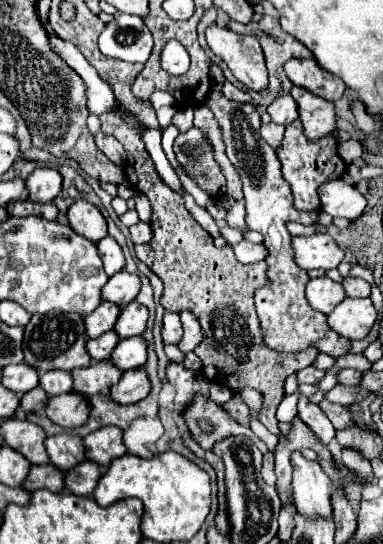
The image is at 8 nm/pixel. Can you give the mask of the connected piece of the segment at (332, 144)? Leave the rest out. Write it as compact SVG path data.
M293 120L291 124L287 124L281 146L277 148L277 156L283 164L283 178L289 182L289 186L293 190L295 208L299 208L299 210L317 210L321 206L317 188L325 180L341 178L347 170L347 164L337 154L335 136L329 134L329 136L323 136L323 138L317 138L317 140L309 140L303 132L301 120Z

